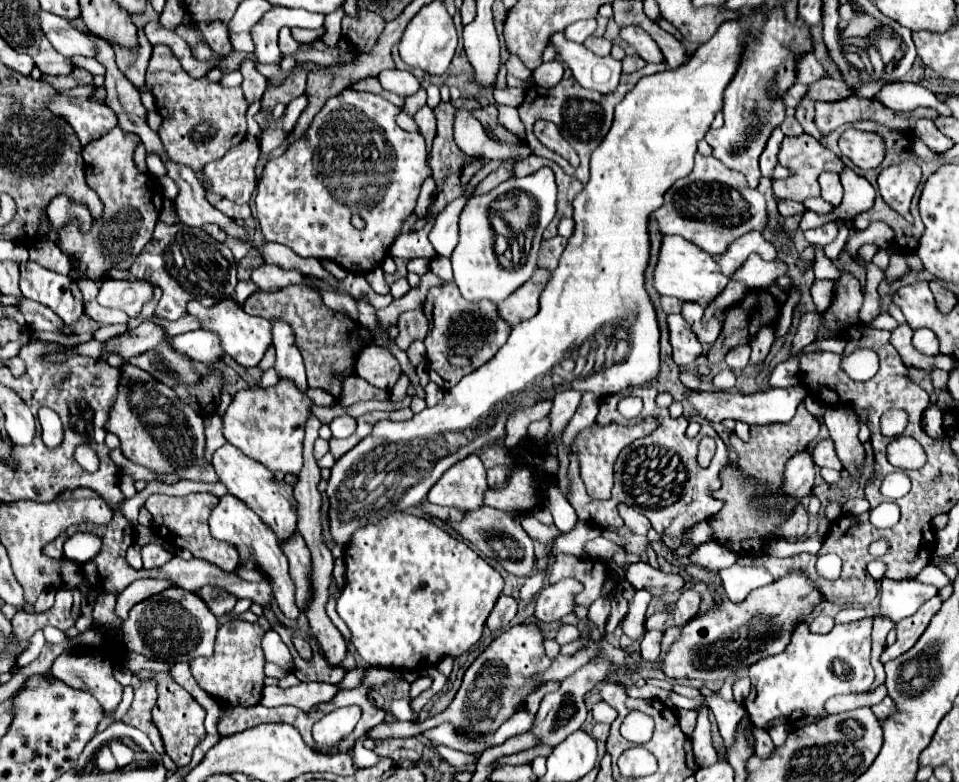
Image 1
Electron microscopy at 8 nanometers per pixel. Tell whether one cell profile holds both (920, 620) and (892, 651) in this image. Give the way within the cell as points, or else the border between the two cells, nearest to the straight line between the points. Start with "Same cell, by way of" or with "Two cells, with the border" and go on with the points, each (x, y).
Same cell, by way of (909, 633)

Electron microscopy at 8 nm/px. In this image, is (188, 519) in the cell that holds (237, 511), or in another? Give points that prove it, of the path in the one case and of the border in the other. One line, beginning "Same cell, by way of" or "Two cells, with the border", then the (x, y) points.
Two cells, with the border (219, 498), (218, 505), (212, 510), (209, 519), (209, 529), (212, 536), (218, 540), (233, 544), (237, 551), (239, 551), (239, 557), (254, 563)

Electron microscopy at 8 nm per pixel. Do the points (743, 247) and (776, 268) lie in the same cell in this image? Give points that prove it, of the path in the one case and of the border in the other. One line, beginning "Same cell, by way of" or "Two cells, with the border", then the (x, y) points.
Two cells, with the border (729, 277), (751, 255), (758, 255), (767, 261), (778, 259)

